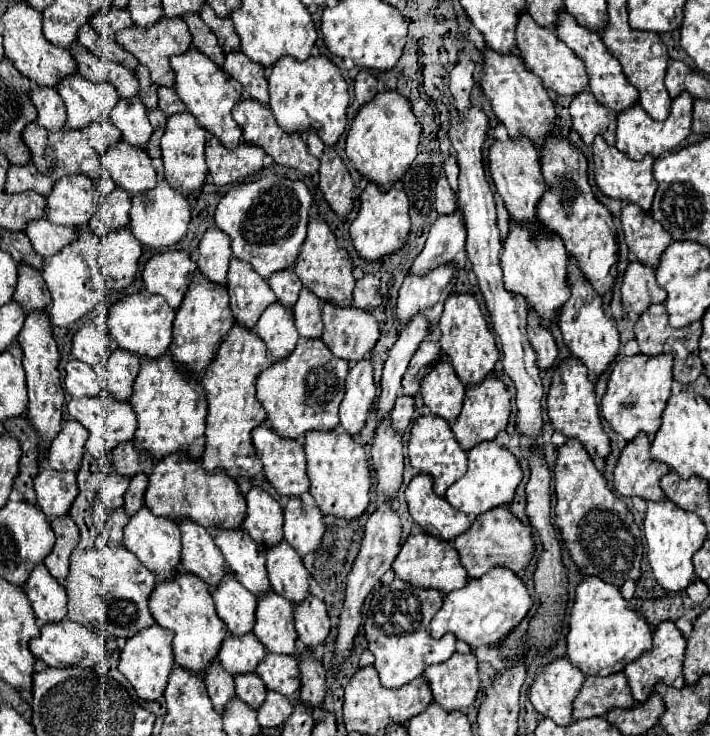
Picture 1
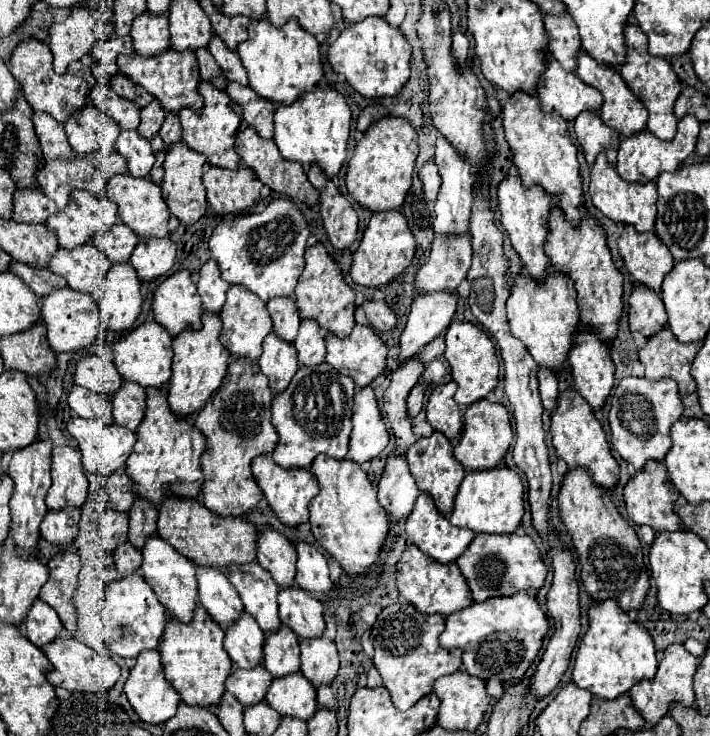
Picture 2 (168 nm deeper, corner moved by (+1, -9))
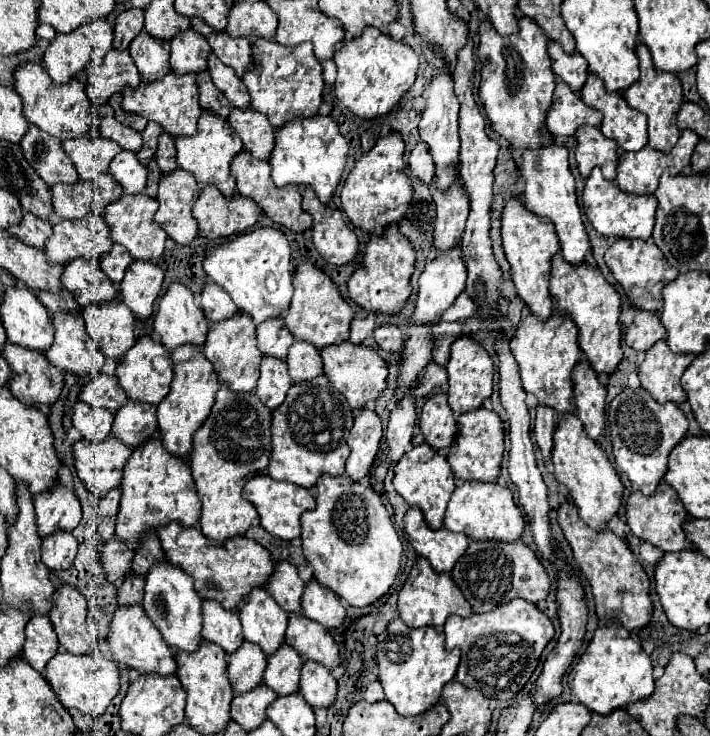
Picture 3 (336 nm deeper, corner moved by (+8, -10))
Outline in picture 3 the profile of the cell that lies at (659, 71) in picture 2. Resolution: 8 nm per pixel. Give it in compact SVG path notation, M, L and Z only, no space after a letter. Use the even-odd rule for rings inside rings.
M637 44L637 58L639 58L639 70L641 70L641 76L637 82L633 82L627 90L623 90L623 98L627 100L627 104L639 112L643 112L649 120L649 146L655 148L655 150L661 150L661 152L669 152L681 130L677 128L677 122L675 122L675 116L677 116L677 110L679 106L683 104L683 90L681 90L681 82L675 74L671 72L663 72L663 70L657 70L653 66L653 60L649 58L649 50L645 44ZM671 120L673 120L673 130L671 128Z

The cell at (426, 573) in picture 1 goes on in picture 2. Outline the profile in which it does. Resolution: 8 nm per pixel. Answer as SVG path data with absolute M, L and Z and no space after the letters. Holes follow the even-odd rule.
M416 545L408 547L402 553L402 559L398 563L398 573L396 573L396 585L400 591L400 597L406 597L420 613L440 613L448 617L454 611L460 611L472 603L470 589L460 575L460 569L456 563L442 565L436 559L432 559L428 553L422 553Z

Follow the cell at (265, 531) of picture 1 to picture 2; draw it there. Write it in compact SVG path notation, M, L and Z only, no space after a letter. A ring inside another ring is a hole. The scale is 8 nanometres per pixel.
M264 529L258 531L258 559L256 559L268 573L272 573L272 579L280 589L284 587L294 587L294 575L296 575L296 549L294 545L278 531L274 529Z

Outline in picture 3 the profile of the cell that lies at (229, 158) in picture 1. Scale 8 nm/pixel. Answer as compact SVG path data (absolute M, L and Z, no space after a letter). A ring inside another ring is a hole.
M215 184L205 186L193 206L193 216L199 222L199 232L209 240L245 232L257 222L257 214L259 208L251 198L241 194L227 198Z

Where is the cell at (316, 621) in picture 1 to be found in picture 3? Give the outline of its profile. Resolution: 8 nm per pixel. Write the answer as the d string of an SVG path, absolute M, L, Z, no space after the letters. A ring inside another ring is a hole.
M305 660L301 670L299 692L311 706L329 708L337 694L337 682L327 666L321 666L315 660Z

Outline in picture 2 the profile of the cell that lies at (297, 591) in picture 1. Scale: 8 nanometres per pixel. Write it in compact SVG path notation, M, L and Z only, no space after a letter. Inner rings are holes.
M290 587L278 595L280 619L300 639L314 639L324 635L324 607L304 589Z

